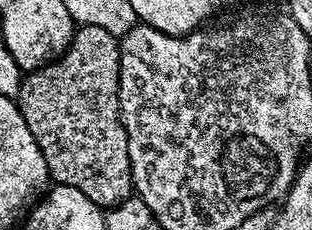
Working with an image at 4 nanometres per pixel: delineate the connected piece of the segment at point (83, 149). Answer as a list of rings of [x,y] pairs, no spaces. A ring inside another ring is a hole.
[[[84,24],[76,27],[69,46],[53,61],[42,64],[26,73],[19,81],[17,97],[19,112],[29,126],[29,134],[43,152],[48,177],[55,184],[73,186],[85,194],[94,204],[107,210],[120,203],[121,196],[115,193],[129,176],[129,142],[123,119],[119,113],[119,40],[101,26]]]

